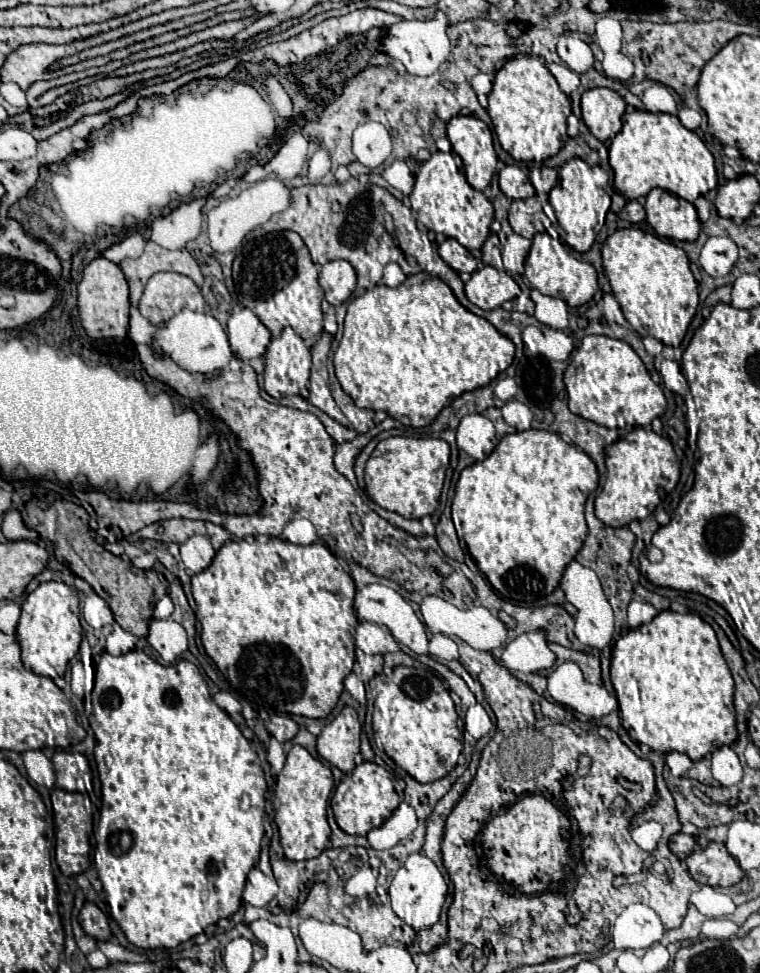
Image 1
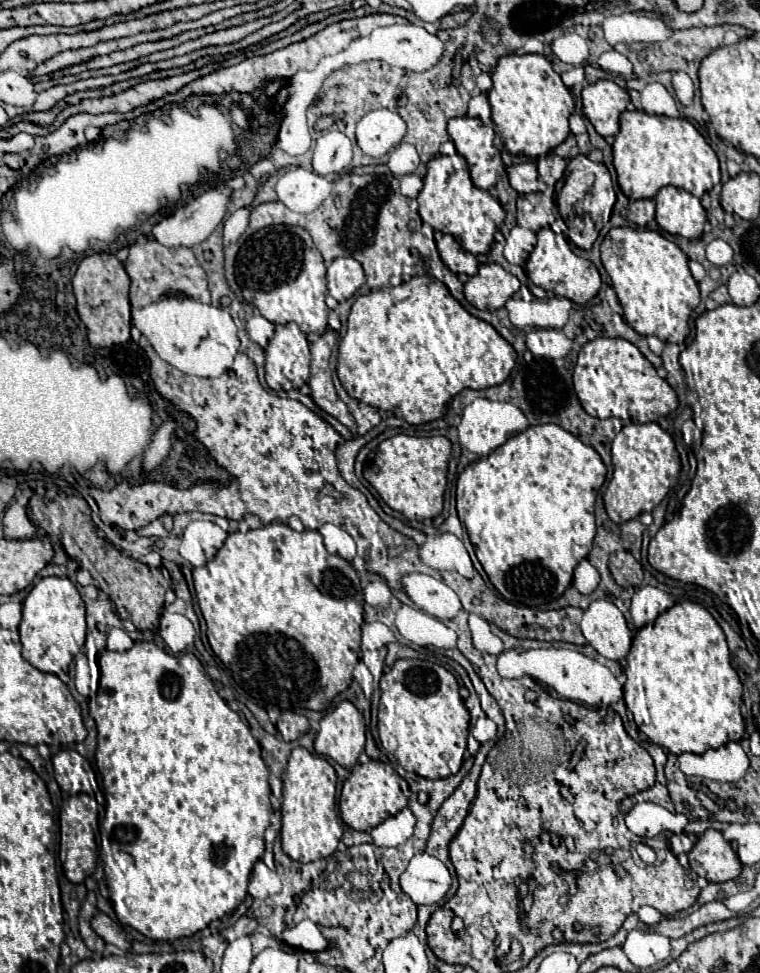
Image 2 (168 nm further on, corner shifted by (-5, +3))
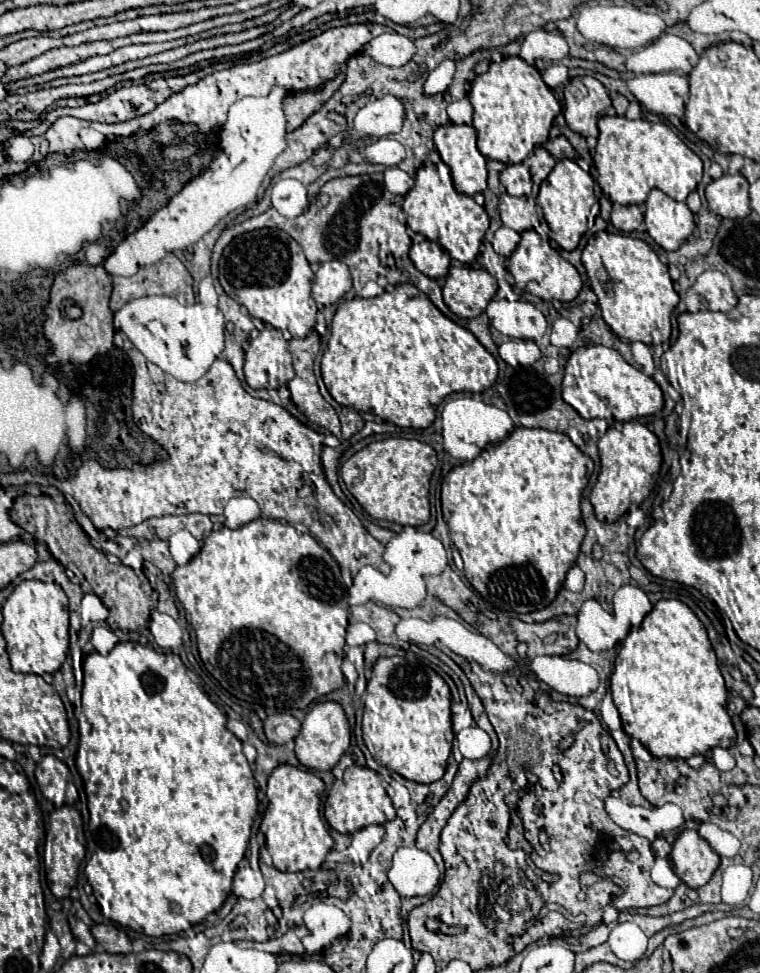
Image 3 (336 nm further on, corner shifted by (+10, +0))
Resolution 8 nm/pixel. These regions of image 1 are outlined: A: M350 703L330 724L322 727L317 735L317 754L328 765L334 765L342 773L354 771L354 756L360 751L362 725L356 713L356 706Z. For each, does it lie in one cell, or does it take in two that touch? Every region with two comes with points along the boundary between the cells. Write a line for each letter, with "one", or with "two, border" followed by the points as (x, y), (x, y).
A: one

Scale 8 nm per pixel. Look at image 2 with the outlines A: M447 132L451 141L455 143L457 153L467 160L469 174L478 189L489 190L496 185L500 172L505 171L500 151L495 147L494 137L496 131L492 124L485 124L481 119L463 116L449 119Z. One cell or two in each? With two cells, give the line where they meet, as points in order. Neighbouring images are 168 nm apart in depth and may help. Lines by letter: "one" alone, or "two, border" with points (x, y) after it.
A: one

